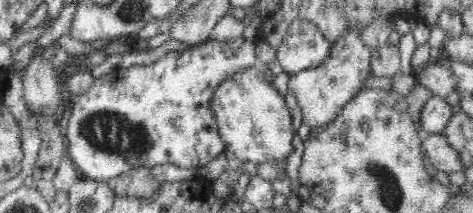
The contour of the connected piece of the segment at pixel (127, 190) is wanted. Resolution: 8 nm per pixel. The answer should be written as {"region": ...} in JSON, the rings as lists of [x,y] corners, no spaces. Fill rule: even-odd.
{"region":[[[130,168],[119,176],[106,180],[109,188],[118,196],[153,197],[162,187],[162,182],[157,181],[148,168]]]}

